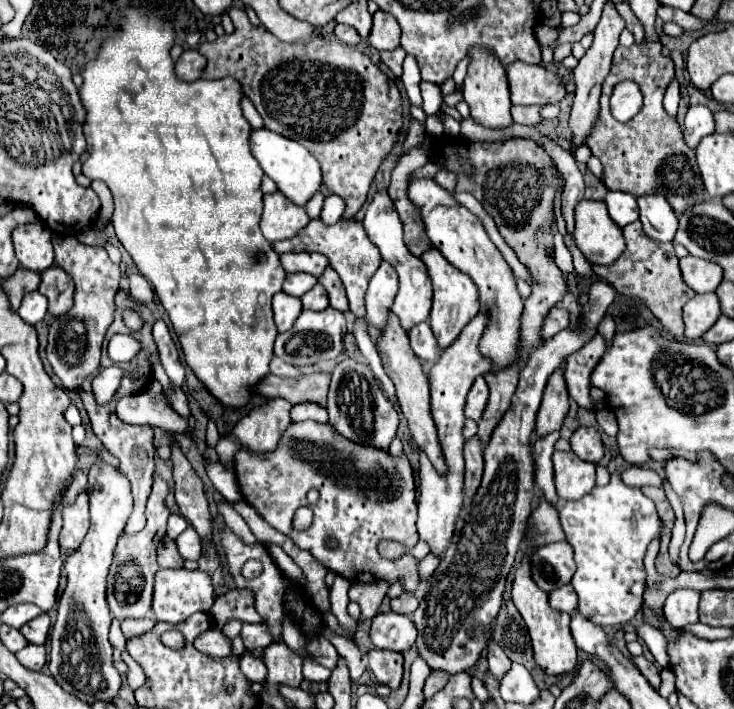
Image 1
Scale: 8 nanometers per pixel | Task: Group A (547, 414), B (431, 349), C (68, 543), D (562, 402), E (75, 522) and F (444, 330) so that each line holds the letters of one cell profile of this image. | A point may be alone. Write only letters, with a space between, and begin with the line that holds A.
A D
B
C E
F

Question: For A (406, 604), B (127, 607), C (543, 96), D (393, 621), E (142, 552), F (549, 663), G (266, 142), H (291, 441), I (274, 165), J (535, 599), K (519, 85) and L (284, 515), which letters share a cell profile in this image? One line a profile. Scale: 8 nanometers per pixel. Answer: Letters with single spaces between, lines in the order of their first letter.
A
B E
C K
D
F J
G I
H L

